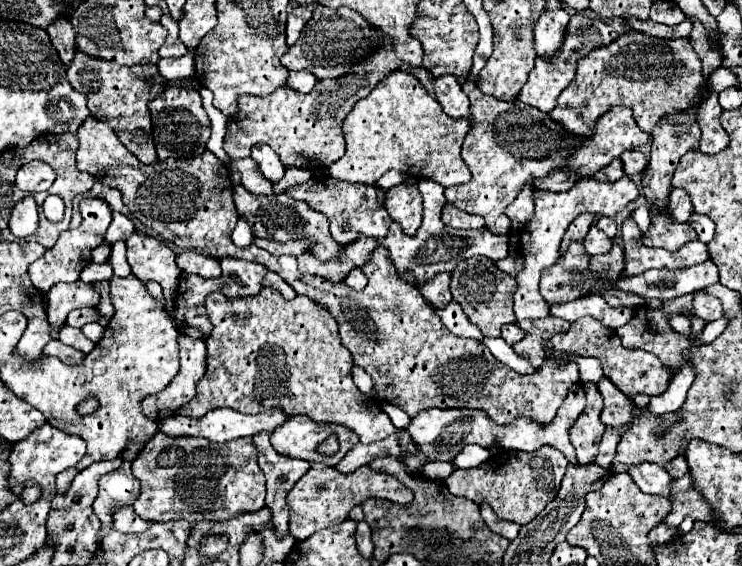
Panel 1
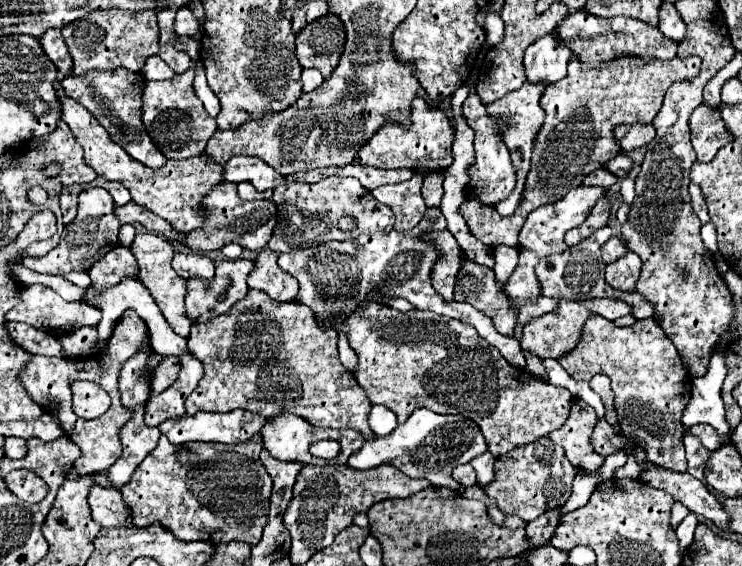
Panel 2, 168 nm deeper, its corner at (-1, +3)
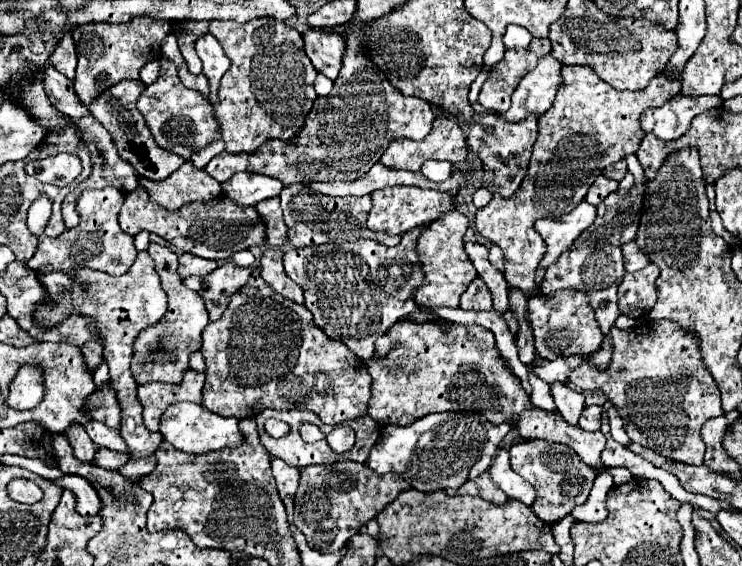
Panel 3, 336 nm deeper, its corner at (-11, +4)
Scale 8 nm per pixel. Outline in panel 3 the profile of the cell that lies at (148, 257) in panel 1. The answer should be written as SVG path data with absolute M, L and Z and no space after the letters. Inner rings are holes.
M149 243L149 255L155 261L155 271L161 277L161 285L169 297L169 307L165 317L143 331L135 341L135 355L131 361L131 369L137 383L149 383L149 381L167 381L167 383L179 383L183 373L189 369L189 353L197 351L201 347L201 331L209 323L207 309L197 291L191 291L183 287L183 279L177 273L179 259L177 255L163 245Z

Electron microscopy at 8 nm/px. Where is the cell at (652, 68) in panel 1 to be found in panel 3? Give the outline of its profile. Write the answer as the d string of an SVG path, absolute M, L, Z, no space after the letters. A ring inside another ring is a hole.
M565 65L561 71L563 85L555 95L555 103L539 117L539 137L519 191L511 199L491 199L475 217L475 229L481 237L503 251L507 283L527 295L537 289L533 275L545 251L545 243L535 235L533 223L541 217L557 219L575 209L607 165L633 155L645 135L639 125L639 115L647 107L661 107L667 99L679 95L683 79L683 75L667 77L659 73L641 91L619 91L603 83L591 67Z

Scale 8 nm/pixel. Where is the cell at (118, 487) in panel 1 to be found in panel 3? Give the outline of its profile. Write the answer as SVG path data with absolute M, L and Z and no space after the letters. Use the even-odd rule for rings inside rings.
M141 251L135 263L129 267L129 271L119 277L93 271L93 269L79 269L79 271L69 271L69 273L43 273L39 275L39 281L47 289L47 299L49 295L59 295L61 289L67 291L67 295L63 297L65 313L75 309L95 319L99 333L103 335L103 359L109 365L111 383L121 403L121 431L119 433L127 443L131 459L149 457L159 447L163 437L143 427L143 405L139 403L137 383L135 383L135 377L131 375L131 355L133 355L133 343L137 335L145 331L147 327L153 327L155 323L159 323L159 319L167 311L167 295L163 291L163 285L159 283L159 275L153 267L151 255L147 251Z

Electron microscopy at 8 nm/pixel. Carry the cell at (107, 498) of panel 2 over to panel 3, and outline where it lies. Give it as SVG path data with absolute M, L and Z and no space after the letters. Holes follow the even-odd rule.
M65 475L61 479L55 481L59 487L69 489L75 493L77 497L77 513L85 515L85 517L93 517L99 515L99 495L97 491L79 475Z

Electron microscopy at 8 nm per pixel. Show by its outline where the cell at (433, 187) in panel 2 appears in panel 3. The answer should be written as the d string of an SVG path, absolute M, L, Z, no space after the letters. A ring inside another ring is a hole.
M457 205L441 215L435 223L431 223L417 241L417 251L423 263L425 283L415 291L415 303L419 307L459 307L459 297L467 289L467 285L475 279L477 271L469 263L469 257L463 249L463 219L467 219Z

